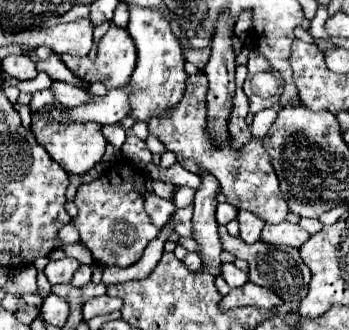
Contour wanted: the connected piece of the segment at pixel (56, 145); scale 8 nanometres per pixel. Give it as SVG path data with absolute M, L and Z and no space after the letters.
M46 105L44 109L40 109L32 119L32 133L36 141L44 145L50 157L56 163L60 163L60 167L68 175L86 175L102 159L106 151L106 139L102 135L102 125L98 123L54 123L46 113L48 107L52 105Z

